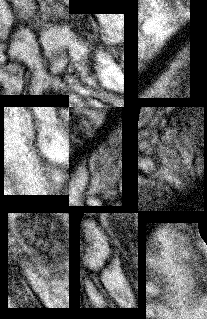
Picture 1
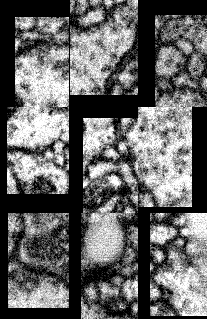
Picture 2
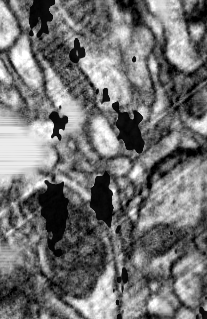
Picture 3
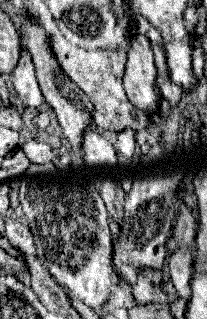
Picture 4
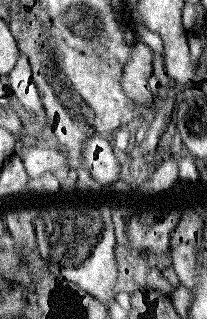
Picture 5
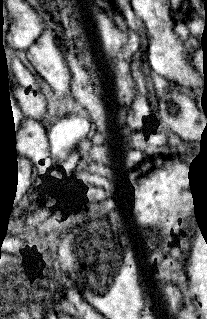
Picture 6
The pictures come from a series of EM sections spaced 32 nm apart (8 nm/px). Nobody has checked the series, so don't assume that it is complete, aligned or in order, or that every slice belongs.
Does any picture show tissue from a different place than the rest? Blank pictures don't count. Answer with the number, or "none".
2

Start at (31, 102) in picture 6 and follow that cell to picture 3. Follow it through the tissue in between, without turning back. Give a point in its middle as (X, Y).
(10, 96)

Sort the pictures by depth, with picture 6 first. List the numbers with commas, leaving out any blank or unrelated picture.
6, 1, 3, 5, 4

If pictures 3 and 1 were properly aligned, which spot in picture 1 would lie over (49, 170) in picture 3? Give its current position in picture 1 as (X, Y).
(59, 70)

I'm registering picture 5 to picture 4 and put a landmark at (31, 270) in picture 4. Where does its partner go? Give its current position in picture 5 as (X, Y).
(35, 282)

